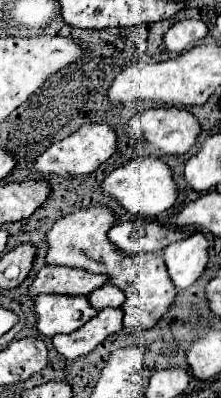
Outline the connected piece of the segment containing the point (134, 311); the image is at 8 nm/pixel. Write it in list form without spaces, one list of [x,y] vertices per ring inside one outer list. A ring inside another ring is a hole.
[[[92,206],[82,208],[66,218],[60,218],[54,222],[54,226],[46,234],[46,264],[60,264],[70,268],[82,268],[94,274],[108,276],[108,282],[118,286],[126,294],[126,304],[122,304],[124,312],[124,326],[128,328],[140,328],[148,330],[152,328],[168,310],[168,306],[174,302],[178,290],[170,282],[170,276],[166,274],[166,266],[162,262],[162,254],[138,254],[138,256],[126,256],[114,250],[112,242],[108,240],[108,230],[114,224],[114,216],[106,206]]]

